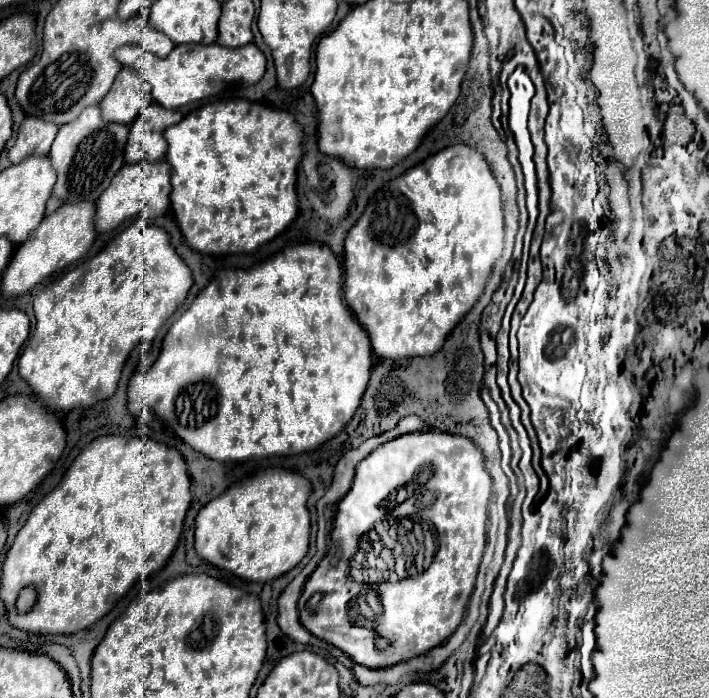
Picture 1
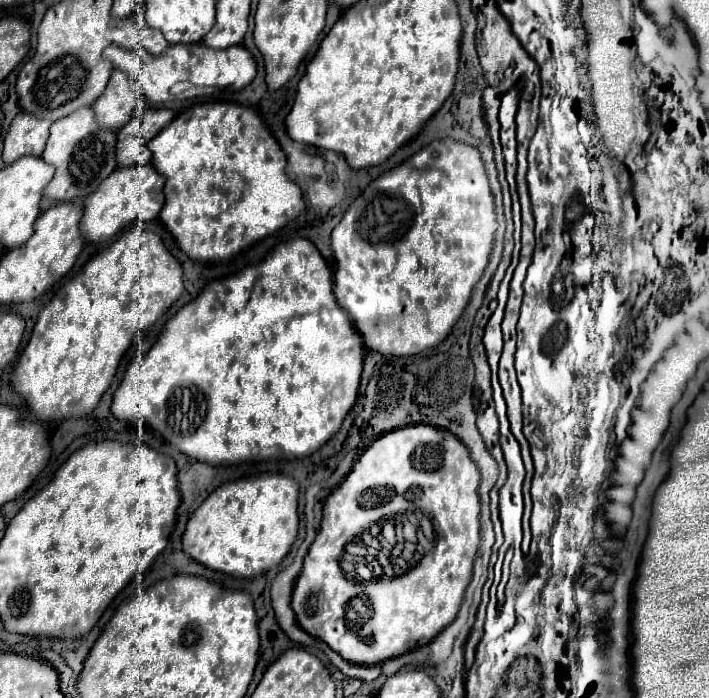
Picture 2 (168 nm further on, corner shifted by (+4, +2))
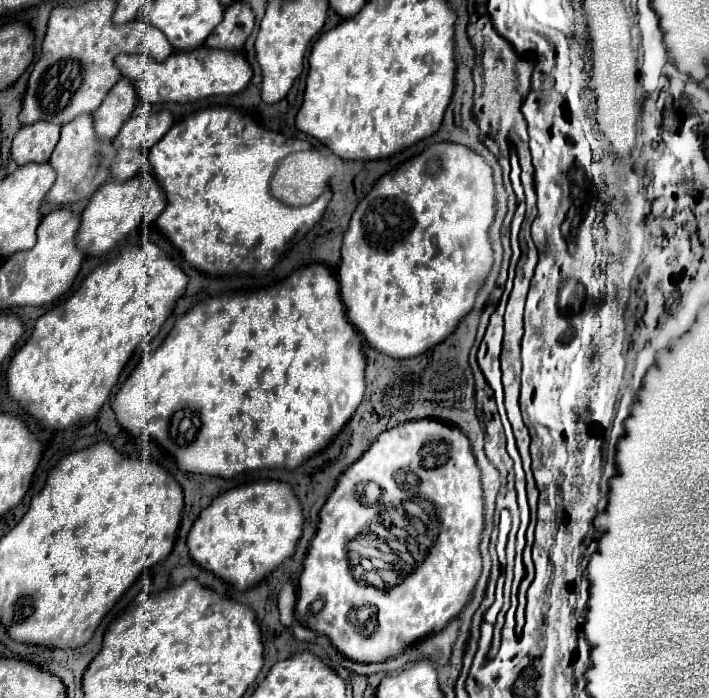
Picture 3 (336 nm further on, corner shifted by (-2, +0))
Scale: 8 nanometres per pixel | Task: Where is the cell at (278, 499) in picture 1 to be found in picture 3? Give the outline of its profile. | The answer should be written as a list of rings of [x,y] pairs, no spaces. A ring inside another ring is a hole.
[[[258,481],[218,495],[194,521],[188,533],[188,549],[202,569],[244,591],[292,557],[302,537],[302,525],[302,505],[294,489],[282,481]]]

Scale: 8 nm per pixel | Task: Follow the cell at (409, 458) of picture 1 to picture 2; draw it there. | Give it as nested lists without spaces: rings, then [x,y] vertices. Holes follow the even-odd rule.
[[[410,425],[404,429],[394,429],[392,433],[380,435],[354,461],[352,471],[328,495],[324,503],[320,531],[304,557],[304,567],[300,571],[300,577],[296,581],[296,589],[292,595],[292,609],[296,613],[296,621],[300,623],[300,627],[306,633],[322,639],[346,661],[356,665],[376,665],[386,659],[398,657],[410,649],[430,643],[436,637],[436,633],[440,633],[444,627],[448,627],[456,619],[464,591],[472,579],[474,555],[480,543],[478,485],[480,485],[480,473],[476,469],[476,463],[470,459],[466,445],[460,443],[450,431],[434,425]],[[412,503],[422,511],[424,517],[428,515],[432,519],[432,521],[428,519],[428,523],[434,525],[432,531],[428,533],[432,537],[426,537],[422,531],[422,537],[418,537],[418,547],[414,549],[412,557],[388,559],[390,563],[388,567],[382,567],[378,563],[378,571],[374,565],[370,567],[362,561],[358,565],[356,561],[352,561],[350,565],[344,559],[340,561],[344,547],[356,535],[360,535],[372,523],[394,517],[398,513],[406,513],[408,509],[412,509]]]

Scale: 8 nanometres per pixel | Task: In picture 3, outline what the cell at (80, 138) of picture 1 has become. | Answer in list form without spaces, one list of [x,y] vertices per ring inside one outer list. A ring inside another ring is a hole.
[[[78,115],[74,121],[62,125],[60,141],[50,157],[50,165],[56,169],[56,181],[46,195],[48,203],[68,205],[80,199],[92,197],[94,191],[110,179],[110,165],[114,161],[114,145],[110,139],[100,139],[94,133],[92,115]]]

